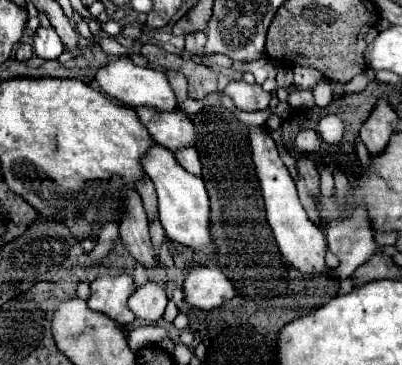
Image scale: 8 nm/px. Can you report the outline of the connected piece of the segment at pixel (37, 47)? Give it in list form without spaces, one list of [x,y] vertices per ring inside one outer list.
[[[39,26],[33,36],[33,50],[35,50],[35,56],[39,56],[43,60],[55,60],[63,54],[65,48],[53,28]]]

